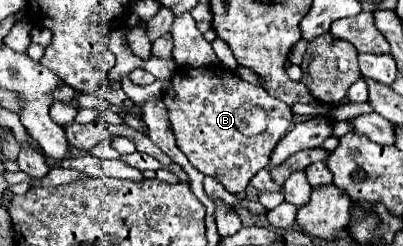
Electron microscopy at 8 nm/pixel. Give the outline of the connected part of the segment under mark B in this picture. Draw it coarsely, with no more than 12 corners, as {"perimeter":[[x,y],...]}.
{"perimeter":[[222,66],[162,96],[198,172],[246,190],[292,110]]}

